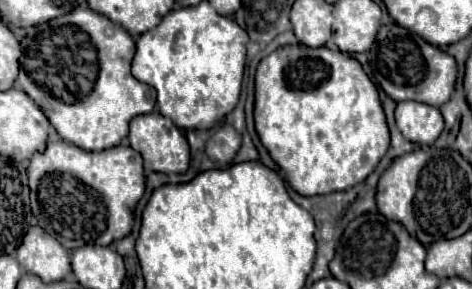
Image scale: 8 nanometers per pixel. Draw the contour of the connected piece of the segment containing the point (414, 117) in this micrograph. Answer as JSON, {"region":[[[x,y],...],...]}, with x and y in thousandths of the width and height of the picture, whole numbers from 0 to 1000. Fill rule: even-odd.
{"region":[[[843,353],[839,429],[852,471],[881,498],[919,498],[941,450],[941,408],[924,367],[894,353]]]}

